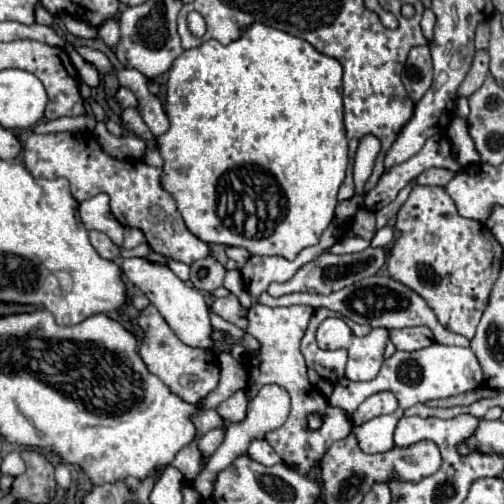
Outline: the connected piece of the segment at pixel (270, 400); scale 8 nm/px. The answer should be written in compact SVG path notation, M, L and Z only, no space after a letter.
M270 384L270 386L262 386L262 390L258 392L258 396L254 400L250 400L248 404L248 416L244 422L240 424L228 424L228 430L226 430L226 438L224 442L220 444L220 448L210 456L210 460L206 462L206 470L194 480L194 488L198 490L198 494L208 500L212 496L212 484L214 484L214 478L220 470L228 468L240 454L244 454L248 450L248 444L250 440L254 438L264 438L266 432L282 426L282 422L286 420L286 414L290 412L290 394L282 388L282 386L276 386L276 384Z

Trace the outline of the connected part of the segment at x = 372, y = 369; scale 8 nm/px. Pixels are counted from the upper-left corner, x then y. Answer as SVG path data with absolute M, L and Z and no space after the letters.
M374 328L368 336L356 338L348 348L346 378L348 380L376 378L384 360L386 342L388 342L388 330L378 330L378 328Z

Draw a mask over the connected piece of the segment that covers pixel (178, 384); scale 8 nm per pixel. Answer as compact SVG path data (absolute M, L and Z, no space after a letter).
M152 304L146 306L140 312L138 326L144 332L144 338L142 338L142 344L138 348L138 354L144 360L146 368L154 376L158 376L170 388L172 394L176 394L184 402L194 404L194 406L200 408L202 400L218 386L218 372L220 372L218 370L218 358L214 354L210 354L210 352L204 352L204 350L198 352L196 348L190 348L190 346L182 344L178 340L178 336L166 324L162 314Z

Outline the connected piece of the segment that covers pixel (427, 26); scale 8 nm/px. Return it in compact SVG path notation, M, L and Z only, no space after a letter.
M424 10L424 16L422 16L422 32L424 32L424 38L430 42L432 40L432 32L434 32L434 24L436 24L436 16L432 10Z

